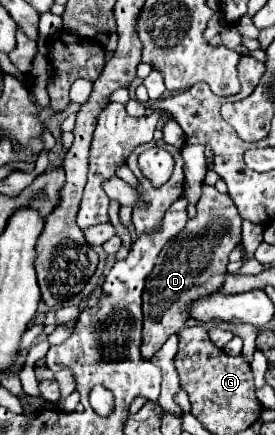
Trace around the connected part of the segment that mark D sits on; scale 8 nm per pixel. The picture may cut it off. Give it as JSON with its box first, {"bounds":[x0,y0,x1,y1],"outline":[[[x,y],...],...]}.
{"bounds":[141,184,241,358],"outline":[[[203,184],[203,194],[201,200],[197,202],[197,216],[187,222],[183,232],[179,232],[159,254],[159,262],[153,268],[153,272],[145,280],[145,290],[143,290],[143,346],[141,346],[141,356],[151,358],[163,342],[181,330],[181,326],[189,318],[189,310],[193,302],[201,300],[203,296],[215,294],[221,286],[225,266],[229,262],[229,252],[241,242],[241,216],[229,198],[229,194],[217,192],[215,186]]]}

